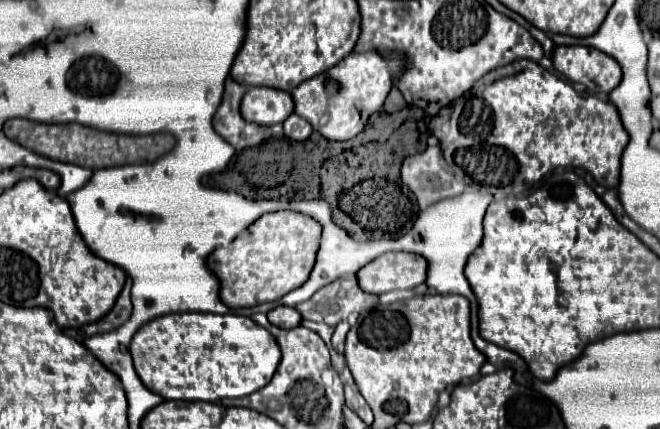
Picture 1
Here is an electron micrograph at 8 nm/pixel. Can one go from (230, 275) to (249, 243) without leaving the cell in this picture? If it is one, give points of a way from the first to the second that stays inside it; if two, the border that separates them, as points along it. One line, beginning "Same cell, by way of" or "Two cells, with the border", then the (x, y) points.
Same cell, by way of (239, 261)

